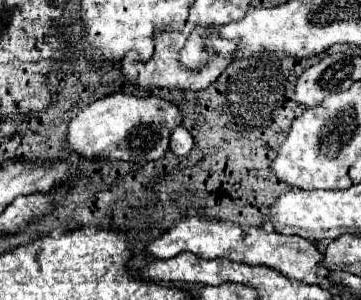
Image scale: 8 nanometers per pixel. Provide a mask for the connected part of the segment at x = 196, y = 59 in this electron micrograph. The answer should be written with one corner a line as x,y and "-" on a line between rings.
200,29
194,31
194,35
190,35
186,47
182,49
180,59
190,69
198,69
198,67
202,67
202,63
206,63
210,59
210,51
206,51
206,47
204,47
204,39
200,35

